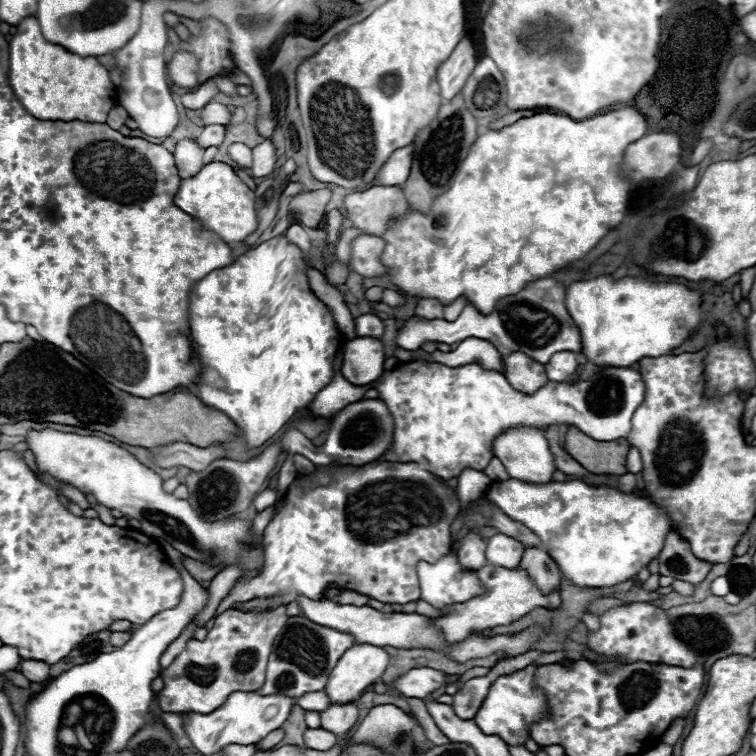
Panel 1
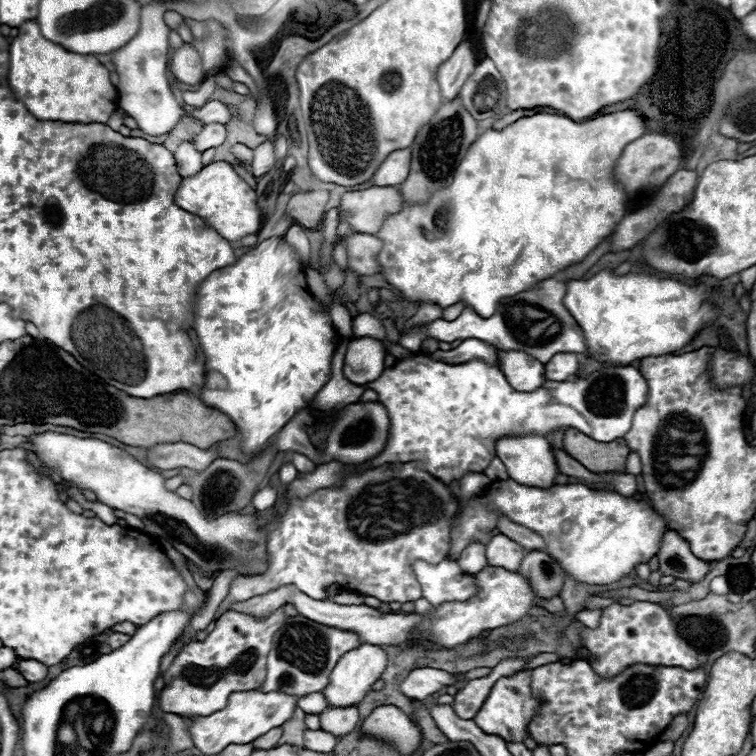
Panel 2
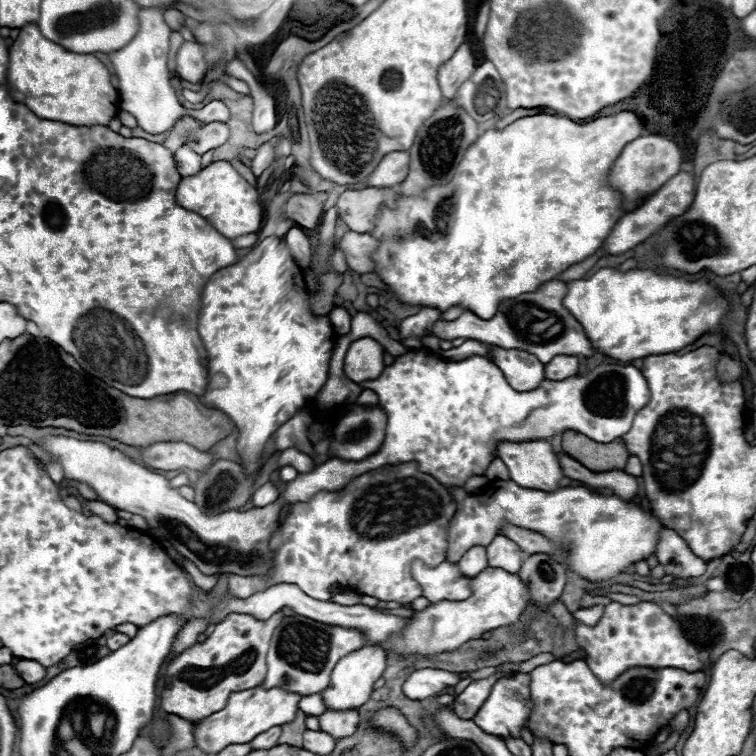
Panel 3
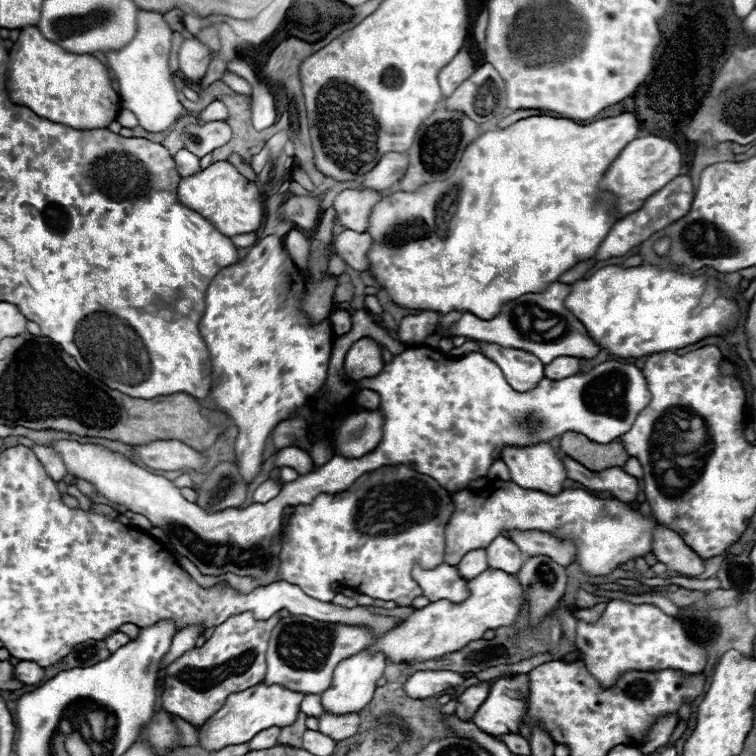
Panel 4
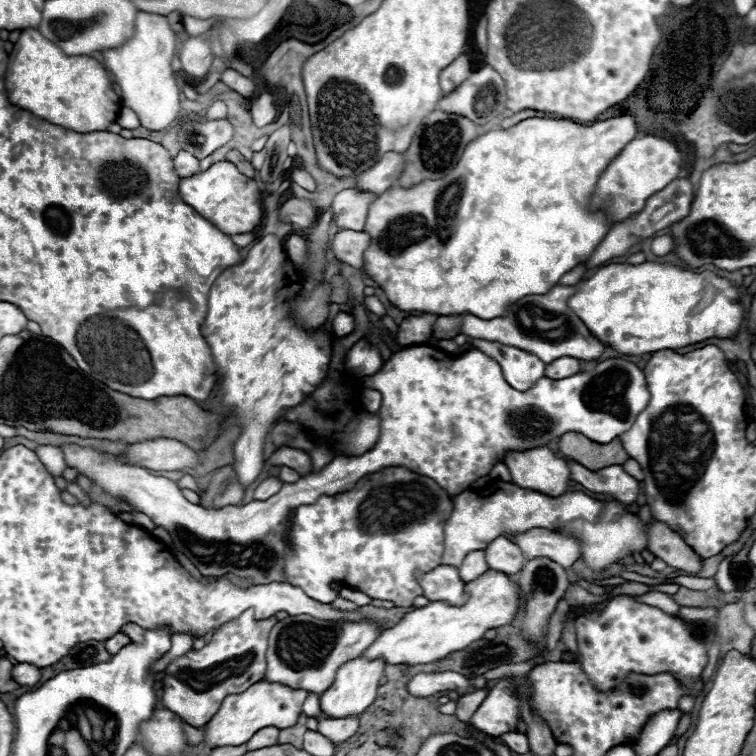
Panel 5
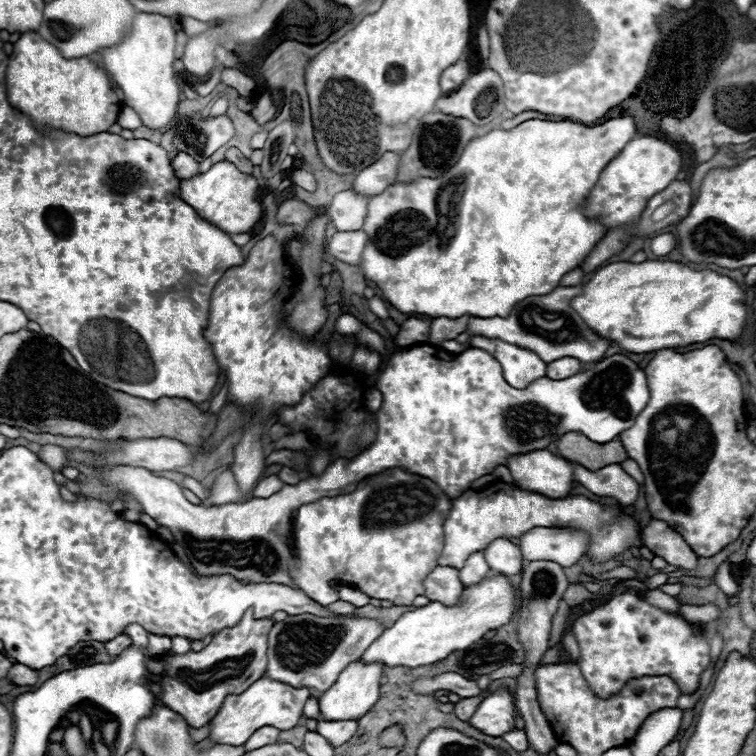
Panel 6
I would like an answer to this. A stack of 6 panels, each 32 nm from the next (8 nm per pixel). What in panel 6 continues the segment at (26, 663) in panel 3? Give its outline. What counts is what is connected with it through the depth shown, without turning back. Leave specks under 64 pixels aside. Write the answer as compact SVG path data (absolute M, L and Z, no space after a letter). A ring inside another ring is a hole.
M14 664L8 672L8 680L12 680L16 686L32 686L38 680L38 670L24 664Z

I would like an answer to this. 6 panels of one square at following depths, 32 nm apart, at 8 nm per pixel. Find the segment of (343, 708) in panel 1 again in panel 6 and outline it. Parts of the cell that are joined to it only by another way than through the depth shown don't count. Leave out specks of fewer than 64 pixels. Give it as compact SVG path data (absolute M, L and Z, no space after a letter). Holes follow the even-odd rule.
M318 720L318 734L322 734L334 748L348 742L358 730L356 720Z

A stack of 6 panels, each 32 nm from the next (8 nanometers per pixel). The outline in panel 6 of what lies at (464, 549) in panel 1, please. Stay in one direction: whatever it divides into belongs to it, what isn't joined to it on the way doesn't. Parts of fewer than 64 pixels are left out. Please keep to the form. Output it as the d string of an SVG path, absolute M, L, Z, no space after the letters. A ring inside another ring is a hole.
M474 552L466 558L464 566L460 568L460 580L464 580L464 586L478 584L484 576L488 576L490 566L486 564L484 552Z

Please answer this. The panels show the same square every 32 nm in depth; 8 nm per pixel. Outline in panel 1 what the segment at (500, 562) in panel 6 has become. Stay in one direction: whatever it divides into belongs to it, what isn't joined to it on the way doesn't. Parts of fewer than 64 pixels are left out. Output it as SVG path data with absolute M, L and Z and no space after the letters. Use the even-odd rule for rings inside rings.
M494 534L488 538L486 546L486 562L502 568L516 568L522 560L524 544L506 534Z

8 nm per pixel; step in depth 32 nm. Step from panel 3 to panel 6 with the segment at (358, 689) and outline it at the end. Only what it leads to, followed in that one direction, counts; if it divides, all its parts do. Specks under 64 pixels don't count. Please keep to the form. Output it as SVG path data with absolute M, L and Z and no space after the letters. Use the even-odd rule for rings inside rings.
M362 660L350 662L340 674L338 680L318 696L320 712L326 720L358 720L362 718L380 698L380 676L382 676L384 666L380 662L366 664Z

